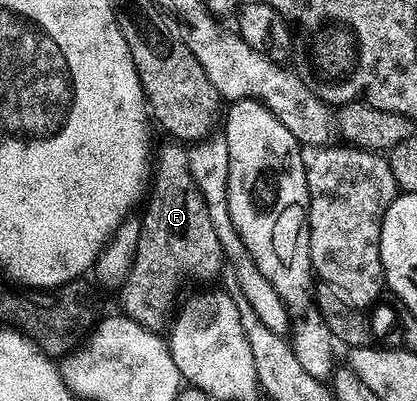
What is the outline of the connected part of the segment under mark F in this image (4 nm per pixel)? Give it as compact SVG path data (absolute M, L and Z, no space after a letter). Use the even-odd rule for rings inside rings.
M168 140L157 154L155 151L154 173L147 198L148 207L142 210L137 255L119 293L127 317L148 330L160 332L163 326L165 329L174 310L174 303L168 299L168 290L178 290L182 284L176 278L176 270L188 266L192 258L204 258L204 266L222 266L226 259L224 249L218 244L218 236L214 236L214 228L210 225L206 200L202 200L202 192L198 192L198 184L194 184L194 176L190 174L188 150L181 143Z

